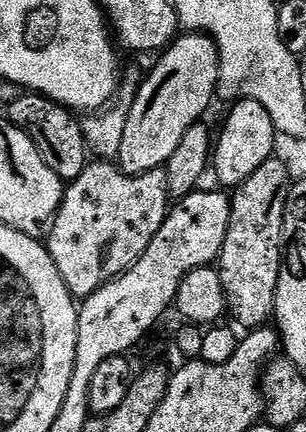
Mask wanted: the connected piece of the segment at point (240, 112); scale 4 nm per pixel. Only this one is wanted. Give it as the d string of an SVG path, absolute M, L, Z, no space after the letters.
M240 98L229 108L232 109L224 120L224 129L218 132L214 140L210 168L213 173L216 171L216 180L220 183L217 185L234 190L246 182L246 178L250 178L262 162L273 159L275 152L272 151L276 148L278 133L274 122L270 122L270 114L266 114L266 109L256 100Z

